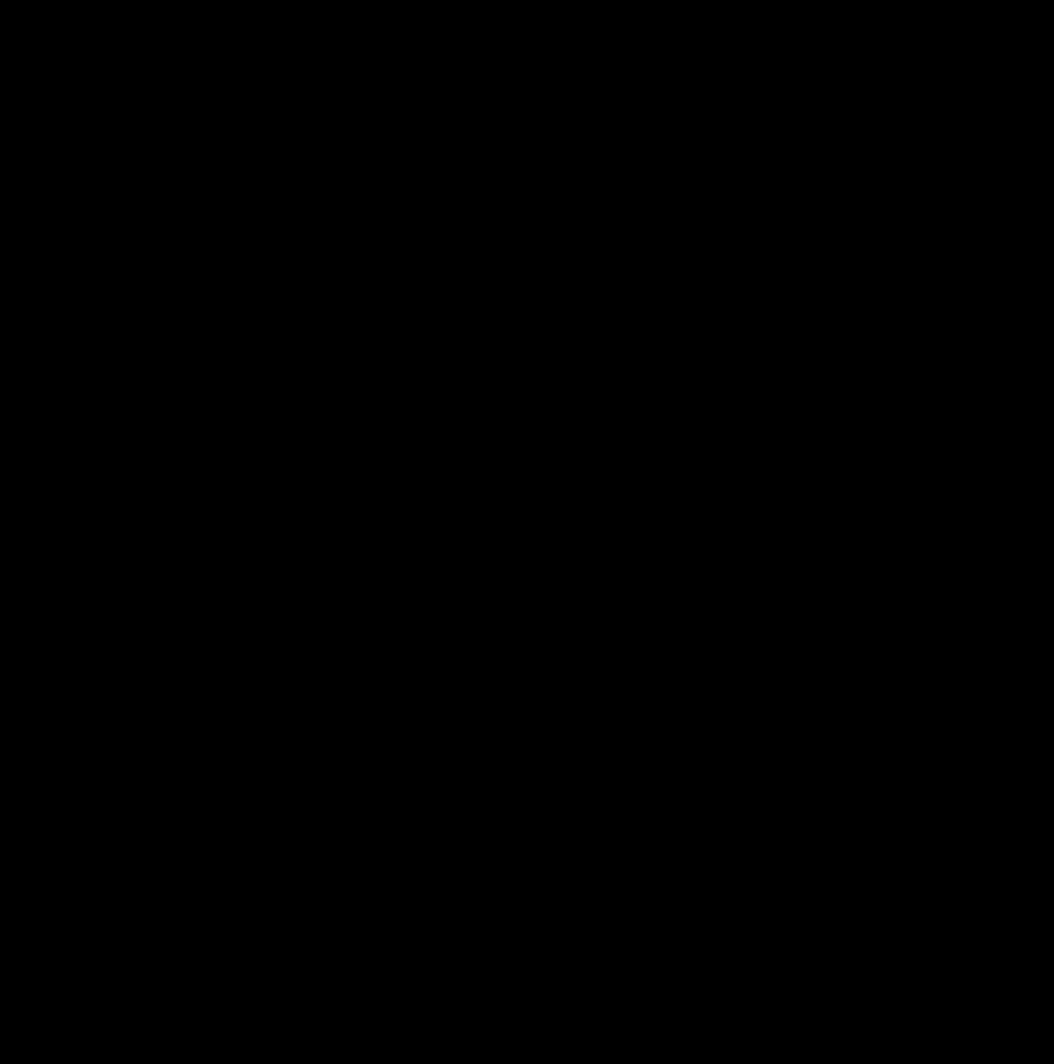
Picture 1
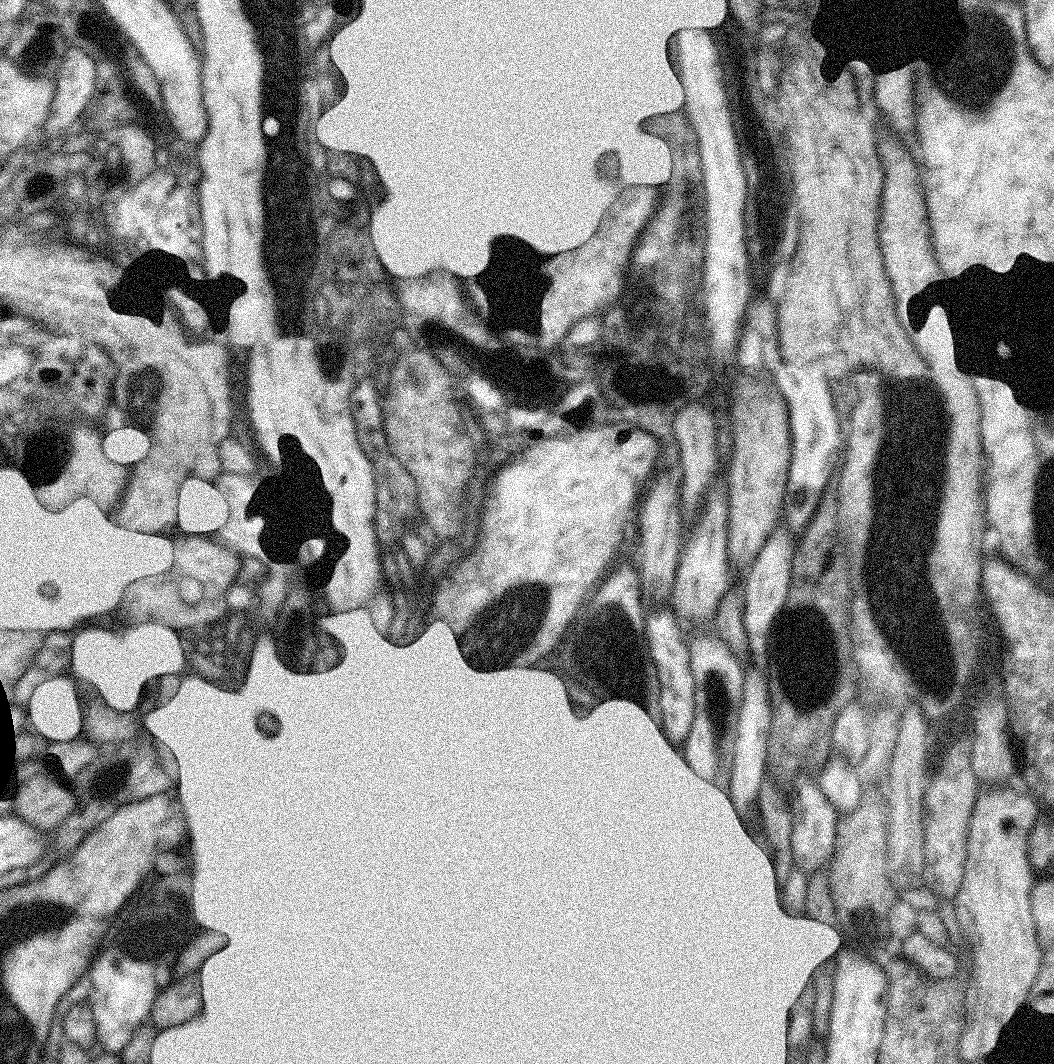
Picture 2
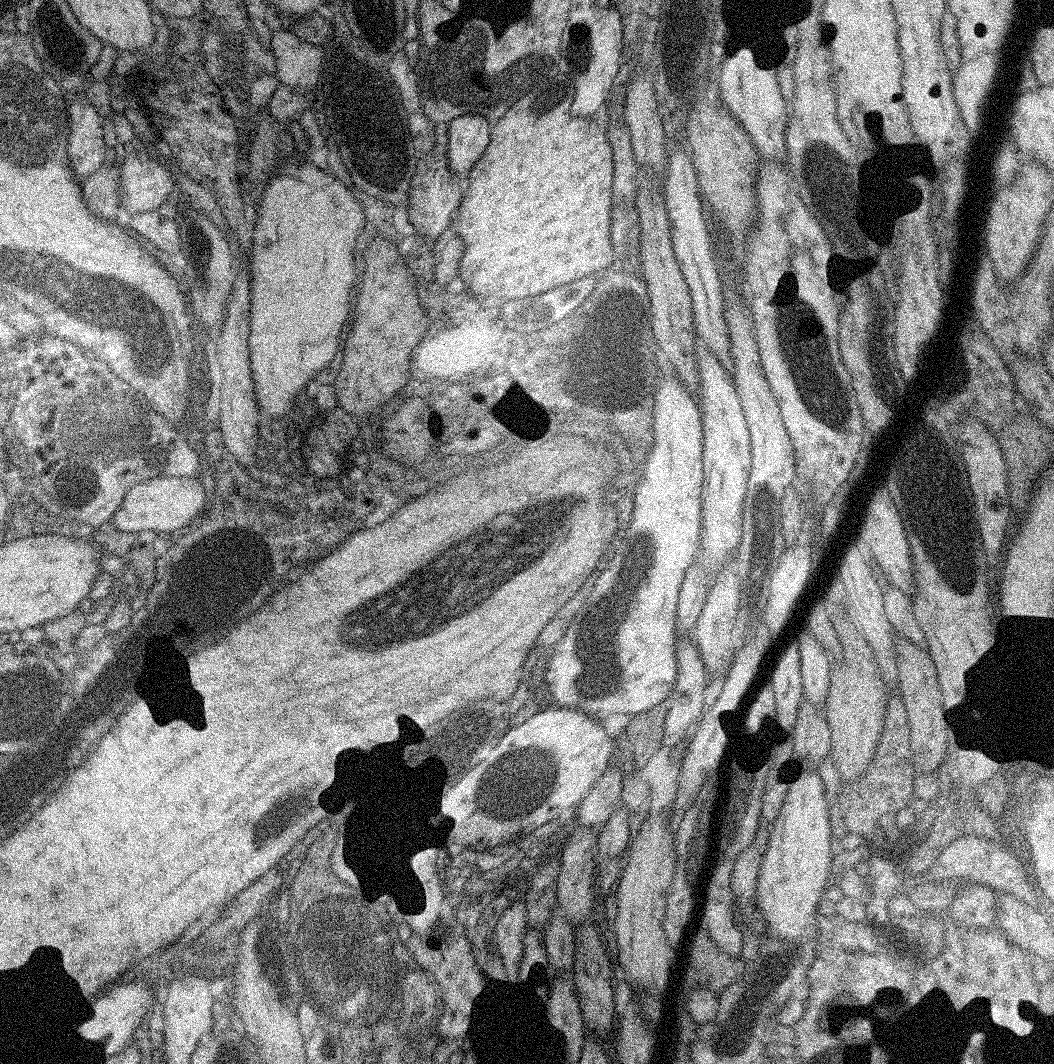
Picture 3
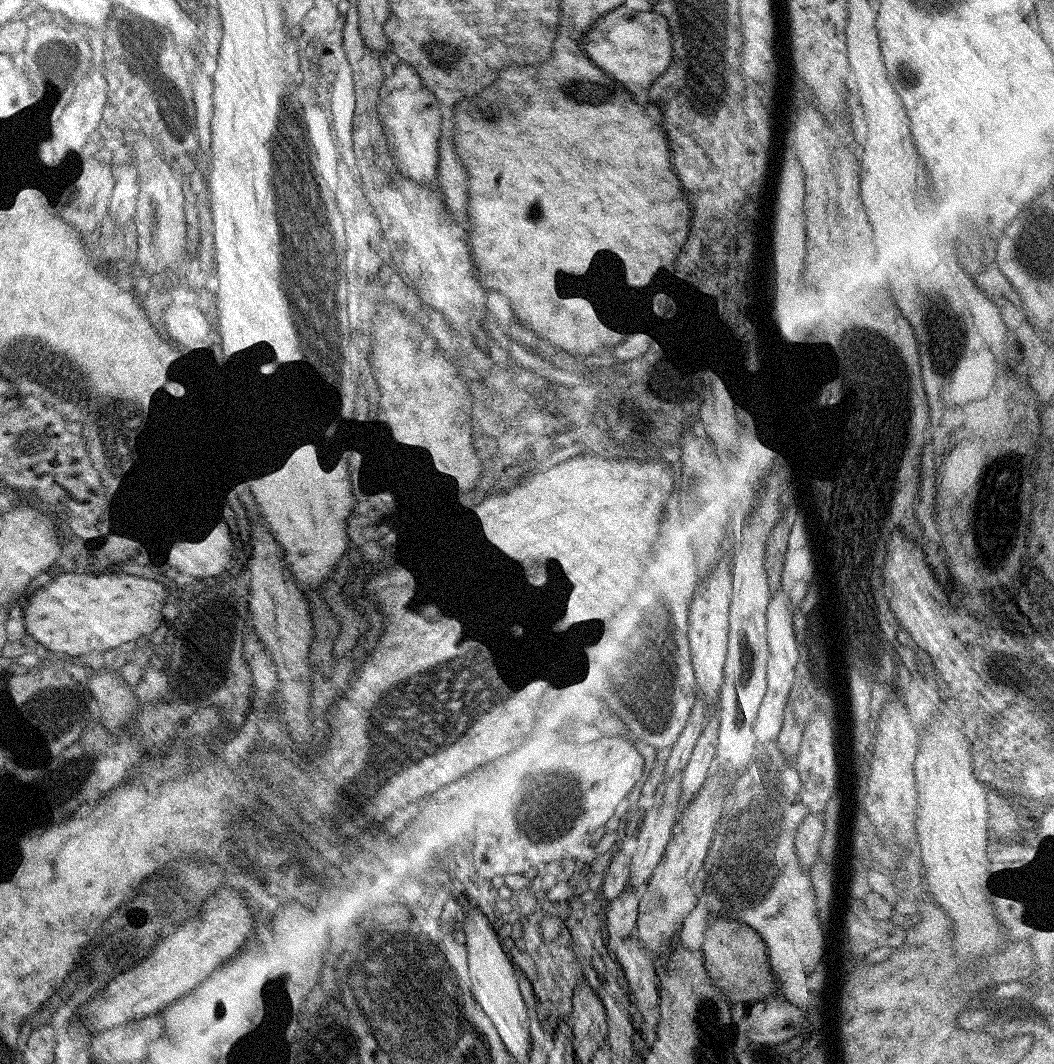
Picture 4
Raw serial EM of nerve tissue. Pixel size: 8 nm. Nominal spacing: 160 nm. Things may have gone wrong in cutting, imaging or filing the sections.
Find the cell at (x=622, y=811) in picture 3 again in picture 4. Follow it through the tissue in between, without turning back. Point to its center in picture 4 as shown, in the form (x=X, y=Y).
(x=622, y=913)

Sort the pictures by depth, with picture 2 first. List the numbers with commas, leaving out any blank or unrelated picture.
2, 4, 3

